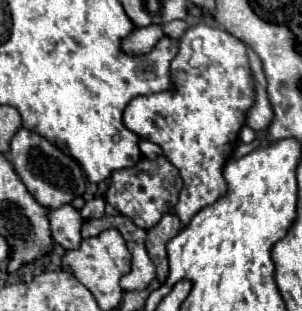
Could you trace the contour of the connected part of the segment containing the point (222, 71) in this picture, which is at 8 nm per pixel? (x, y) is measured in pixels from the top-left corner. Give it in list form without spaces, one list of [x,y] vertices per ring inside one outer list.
[[[206,23],[190,27],[172,61],[172,83],[176,93],[163,91],[132,99],[124,111],[124,125],[140,139],[160,145],[164,157],[180,171],[184,189],[180,191],[176,215],[182,225],[188,225],[202,207],[226,195],[222,169],[238,145],[238,131],[246,123],[246,111],[256,97],[246,45],[220,27]]]

